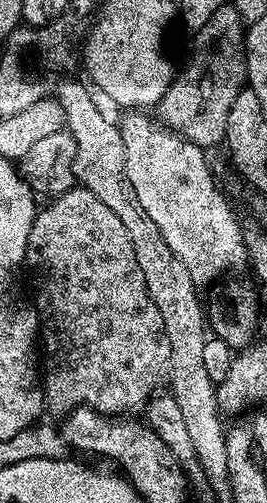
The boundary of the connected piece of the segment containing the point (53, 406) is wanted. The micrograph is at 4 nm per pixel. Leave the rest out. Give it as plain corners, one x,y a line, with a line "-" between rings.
73,188
58,195
52,206
38,211
29,232
25,259
35,281
33,305
39,311
41,346
47,349
47,375
42,375
48,411
66,416
78,406
88,406
104,416
135,416
152,394
168,381
171,353
161,324
161,312
145,288
125,224
93,192

